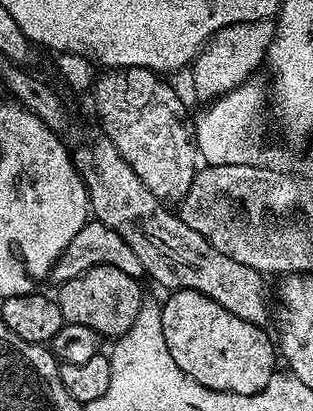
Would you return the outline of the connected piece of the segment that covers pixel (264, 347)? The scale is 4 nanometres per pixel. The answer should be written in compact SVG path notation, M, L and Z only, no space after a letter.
M173 290L167 295L168 299L162 302L160 311L162 312L162 336L166 336L166 348L170 348L170 356L174 356L174 364L178 364L178 368L182 368L182 372L186 372L186 376L190 376L194 380L198 380L198 384L202 384L211 390L218 392L234 392L235 394L256 394L260 390L266 388L266 384L271 380L272 375L277 373L276 358L278 362L278 350L274 345L274 338L267 334L264 326L255 326L250 320L242 320L242 316L234 316L234 312L226 312L226 308L222 308L222 304L218 304L214 300L210 300L210 296L206 296L202 292L194 292L193 290Z

